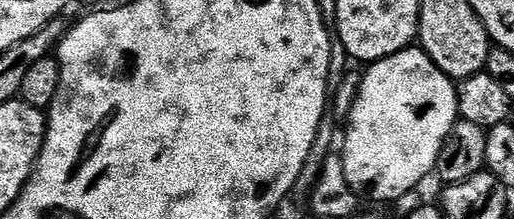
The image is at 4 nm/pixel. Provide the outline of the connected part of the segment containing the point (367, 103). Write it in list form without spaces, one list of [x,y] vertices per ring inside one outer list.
[[[411,47],[402,49],[396,55],[385,57],[379,61],[373,62],[369,66],[370,69],[361,76],[358,83],[358,94],[354,100],[354,106],[351,107],[348,120],[350,126],[346,129],[346,142],[342,145],[340,156],[344,163],[344,175],[348,175],[348,183],[354,188],[355,193],[371,197],[374,201],[390,201],[397,203],[404,195],[415,192],[419,188],[418,184],[425,179],[426,176],[435,172],[438,156],[440,155],[440,147],[444,147],[444,139],[448,139],[448,135],[452,131],[454,122],[459,120],[458,116],[458,91],[455,82],[444,71],[440,71],[440,67],[436,67],[436,63],[426,54],[420,47]]]

